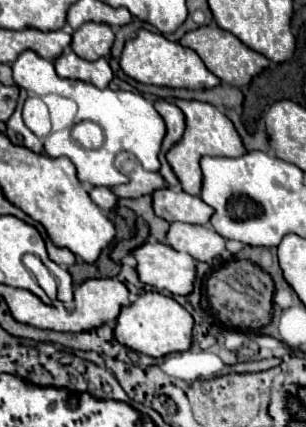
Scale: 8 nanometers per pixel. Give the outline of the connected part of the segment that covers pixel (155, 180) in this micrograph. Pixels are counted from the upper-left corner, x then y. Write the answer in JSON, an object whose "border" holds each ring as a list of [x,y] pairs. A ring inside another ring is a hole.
{"border":[[[141,165],[129,175],[129,183],[125,185],[117,185],[117,187],[111,187],[111,191],[117,195],[117,197],[141,197],[141,195],[149,195],[153,193],[155,189],[161,189],[165,187],[165,181],[161,179],[159,173],[151,173],[151,171],[145,171]]]}

